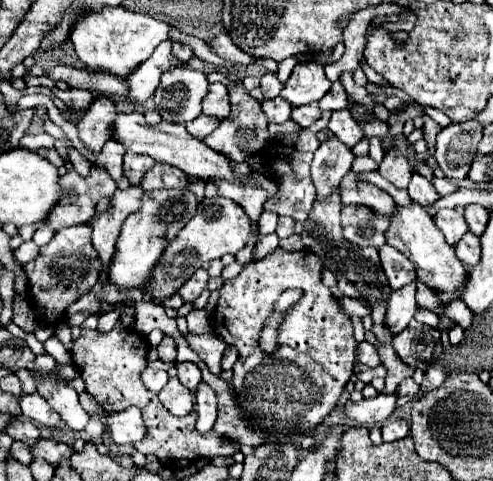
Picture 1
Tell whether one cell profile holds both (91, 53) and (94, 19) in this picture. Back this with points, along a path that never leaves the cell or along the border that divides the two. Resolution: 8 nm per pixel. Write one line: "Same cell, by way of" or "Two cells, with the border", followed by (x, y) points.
Same cell, by way of (91, 37)

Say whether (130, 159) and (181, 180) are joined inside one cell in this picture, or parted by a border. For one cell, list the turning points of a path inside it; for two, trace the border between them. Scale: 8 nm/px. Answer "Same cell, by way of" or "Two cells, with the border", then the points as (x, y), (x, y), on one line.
Two cells, with the border (140, 185), (143, 176), (156, 164), (156, 162)

